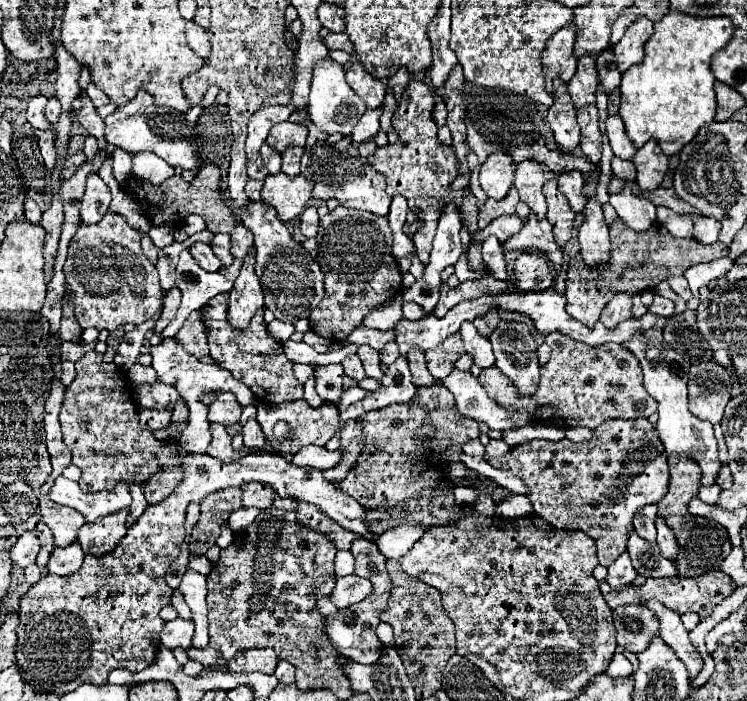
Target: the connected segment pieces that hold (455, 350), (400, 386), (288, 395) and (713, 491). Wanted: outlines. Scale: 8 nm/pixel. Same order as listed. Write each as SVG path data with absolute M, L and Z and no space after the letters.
M459 333L447 337L439 347L429 349L425 353L425 357L427 357L427 365L429 365L431 375L435 375L435 379L439 379L439 381L445 379L451 373L451 369L455 369L457 357L463 353L465 353L465 349L463 349Z
M399 357L391 367L385 371L385 377L381 379L381 389L375 393L369 393L363 401L357 401L349 405L341 413L341 425L347 419L357 419L359 415L373 411L373 409L383 409L393 403L409 403L415 395L415 385L411 381L408 363L405 358Z
M215 297L205 309L205 321L209 327L209 355L227 369L235 379L243 381L259 401L285 403L303 399L303 385L293 375L293 363L285 357L281 343L267 335L263 321L263 309L251 319L247 329L239 331L227 323L227 299Z
M711 485L711 487L703 487L699 489L699 499L709 503L709 505L717 505L719 501L719 495L721 495L721 489L717 485Z

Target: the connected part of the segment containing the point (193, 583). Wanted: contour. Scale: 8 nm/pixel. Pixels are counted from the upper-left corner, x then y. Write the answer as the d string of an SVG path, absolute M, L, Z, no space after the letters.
M189 569L183 575L179 591L183 593L183 597L185 597L187 605L191 607L191 613L193 613L193 623L195 623L193 645L195 647L207 647L209 635L207 635L207 603L205 603L207 579L205 579L205 575Z

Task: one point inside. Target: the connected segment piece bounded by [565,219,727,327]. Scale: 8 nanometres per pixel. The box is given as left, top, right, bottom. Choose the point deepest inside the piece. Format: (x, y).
(588, 290)

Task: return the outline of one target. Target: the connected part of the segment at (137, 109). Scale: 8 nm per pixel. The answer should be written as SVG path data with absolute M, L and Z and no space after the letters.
M143 89L137 91L135 99L131 99L127 105L117 107L105 119L105 139L107 143L121 147L131 155L151 151L161 159L165 159L169 165L189 169L193 173L199 173L203 167L199 157L199 137L193 133L193 127L185 119L185 113L171 111L171 107L155 105L151 95Z

